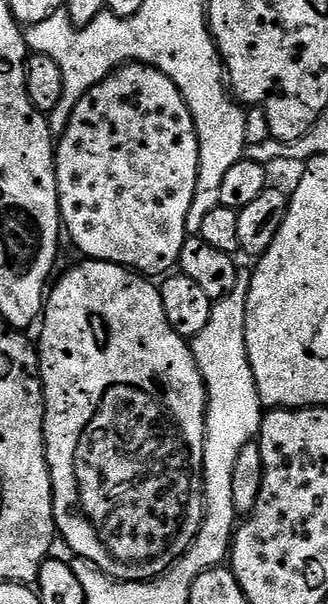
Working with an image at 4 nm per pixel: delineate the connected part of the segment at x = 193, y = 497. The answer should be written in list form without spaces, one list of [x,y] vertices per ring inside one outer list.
[[[81,261],[81,266],[68,270],[60,279],[55,279],[50,293],[46,298],[46,305],[42,315],[40,330],[40,342],[38,341],[38,357],[40,360],[40,380],[44,384],[44,451],[48,457],[48,471],[52,477],[52,507],[56,517],[56,528],[59,537],[64,537],[64,542],[73,550],[76,558],[86,559],[91,566],[115,578],[117,582],[151,582],[165,574],[176,565],[176,561],[183,556],[196,541],[200,534],[200,525],[204,523],[204,441],[206,440],[206,416],[208,415],[208,393],[202,380],[202,372],[192,355],[191,345],[185,339],[178,336],[170,328],[170,320],[166,320],[166,312],[162,308],[162,296],[160,287],[155,281],[149,280],[145,275],[137,274],[135,270],[128,270],[118,264],[109,262]]]

